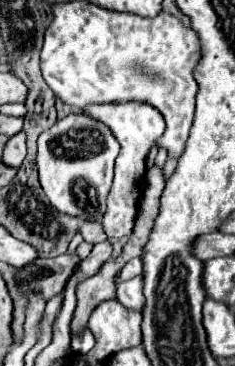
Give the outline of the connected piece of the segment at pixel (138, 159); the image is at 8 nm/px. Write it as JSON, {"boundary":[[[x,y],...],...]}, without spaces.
{"boundary":[[[124,103],[124,105],[94,105],[84,109],[88,115],[94,115],[94,119],[102,119],[120,141],[122,149],[116,157],[114,167],[114,183],[108,193],[108,209],[104,213],[104,229],[108,237],[126,237],[132,233],[136,215],[138,215],[138,201],[142,197],[142,191],[146,187],[146,155],[156,145],[156,141],[162,137],[166,123],[154,107],[146,103]]]}

